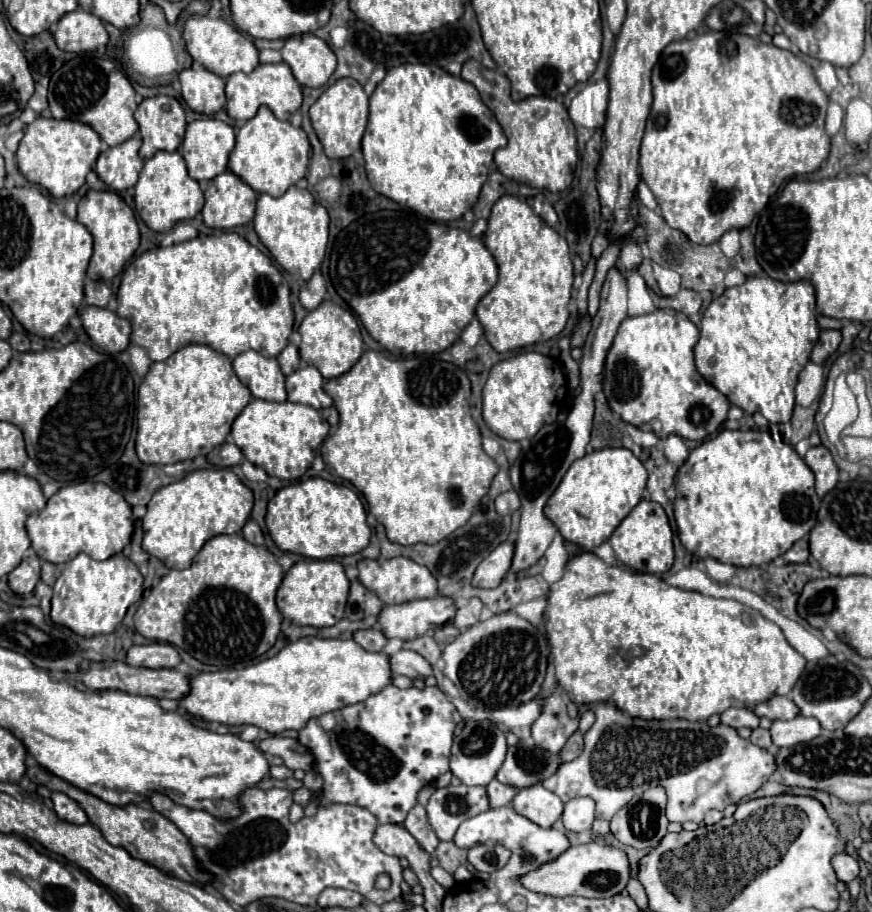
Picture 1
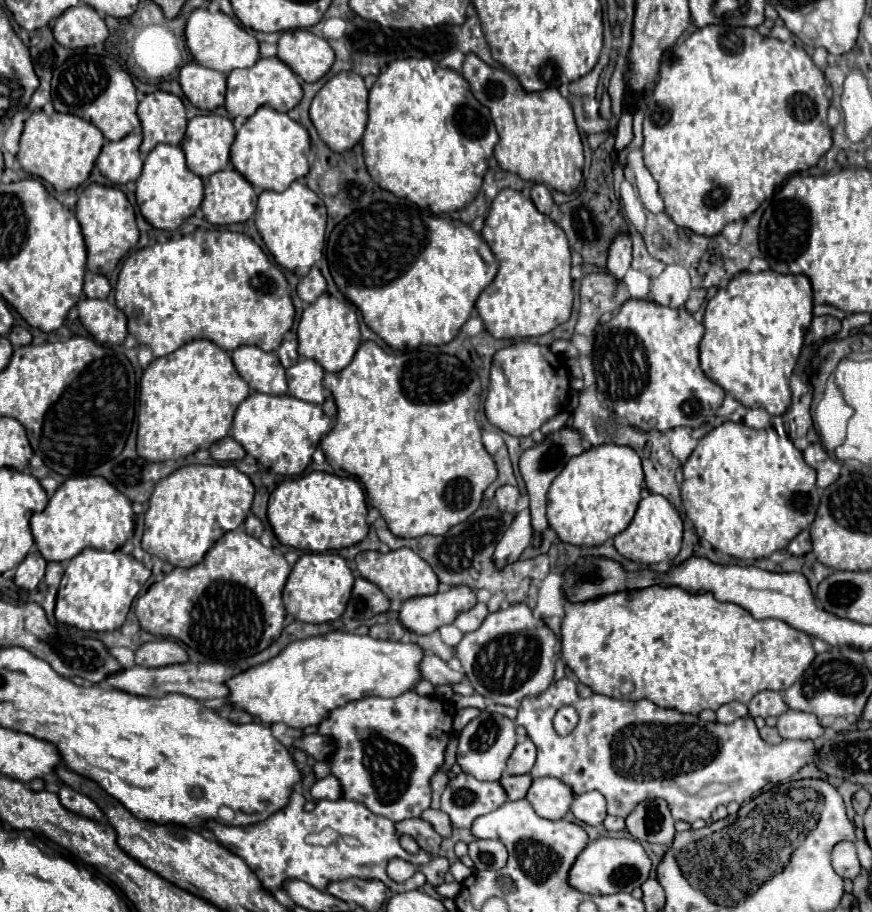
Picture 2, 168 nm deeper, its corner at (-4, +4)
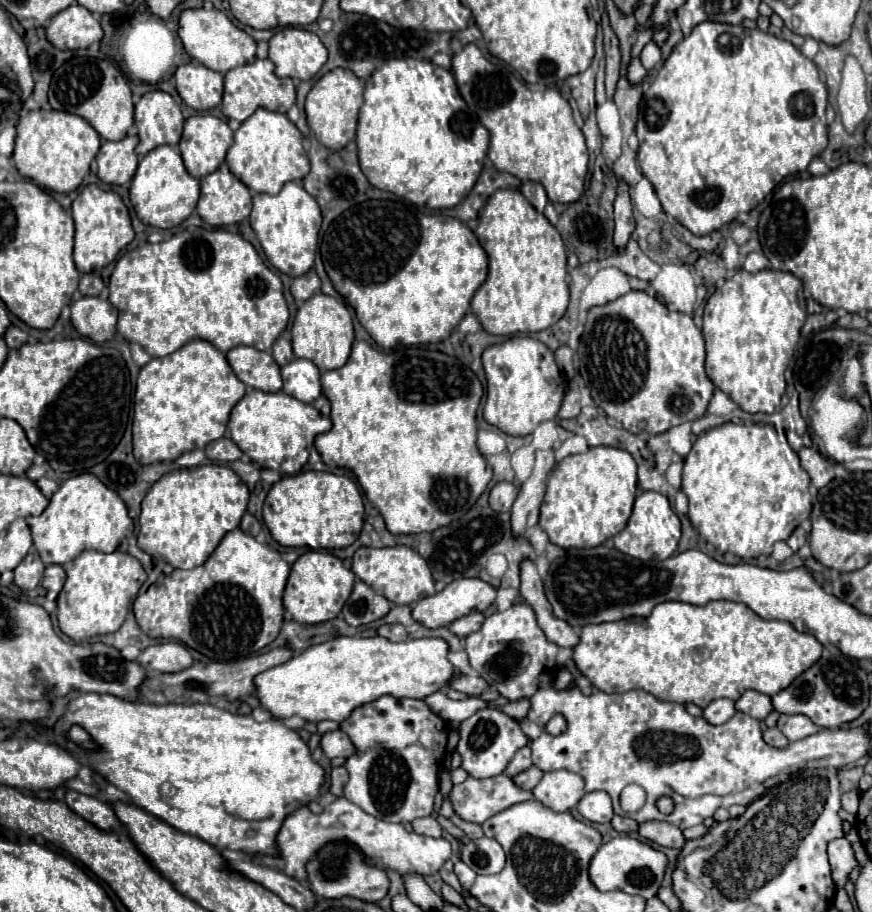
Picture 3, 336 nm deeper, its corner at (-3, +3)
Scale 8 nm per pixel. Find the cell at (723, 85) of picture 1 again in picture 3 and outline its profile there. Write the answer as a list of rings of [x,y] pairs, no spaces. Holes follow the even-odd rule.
[[[702,22],[698,24],[690,36],[686,36],[682,42],[678,42],[672,50],[672,54],[666,58],[664,66],[656,74],[650,88],[644,92],[640,108],[638,108],[638,120],[636,120],[636,136],[640,140],[638,148],[638,166],[642,174],[652,182],[662,208],[668,216],[676,218],[682,226],[686,226],[692,234],[704,236],[714,230],[720,230],[724,224],[730,224],[738,212],[750,212],[754,206],[758,206],[766,194],[770,194],[780,182],[784,182],[788,176],[794,176],[810,164],[812,158],[820,156],[820,152],[828,144],[828,126],[826,126],[826,96],[828,90],[820,82],[820,74],[816,64],[806,58],[794,44],[776,38],[774,34],[750,30],[744,26],[734,24],[722,24],[722,22]]]

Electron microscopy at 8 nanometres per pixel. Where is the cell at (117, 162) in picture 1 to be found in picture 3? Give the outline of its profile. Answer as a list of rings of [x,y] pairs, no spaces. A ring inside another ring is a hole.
[[[128,134],[126,138],[116,142],[104,142],[96,156],[98,178],[106,184],[130,182],[138,166],[138,156],[134,152],[136,144],[138,144],[136,134]]]

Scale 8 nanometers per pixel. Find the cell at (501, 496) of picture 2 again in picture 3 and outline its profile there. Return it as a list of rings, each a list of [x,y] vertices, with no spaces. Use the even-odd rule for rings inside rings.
[[[498,482],[490,490],[490,508],[494,512],[510,512],[516,496],[518,496],[518,488],[512,482]]]

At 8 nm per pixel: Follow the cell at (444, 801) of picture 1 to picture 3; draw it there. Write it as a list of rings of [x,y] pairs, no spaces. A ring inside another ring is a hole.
[[[500,774],[484,780],[468,776],[464,784],[454,786],[450,798],[458,816],[462,816],[468,822],[482,824],[494,814],[518,802],[532,800],[534,796],[530,790],[516,786],[512,778],[508,778],[506,774]]]

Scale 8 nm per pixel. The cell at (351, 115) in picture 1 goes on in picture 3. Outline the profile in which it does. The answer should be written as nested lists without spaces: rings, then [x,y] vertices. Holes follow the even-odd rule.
[[[334,68],[326,72],[306,96],[306,118],[316,138],[330,150],[344,148],[356,136],[358,110],[362,106],[362,86],[352,70]]]

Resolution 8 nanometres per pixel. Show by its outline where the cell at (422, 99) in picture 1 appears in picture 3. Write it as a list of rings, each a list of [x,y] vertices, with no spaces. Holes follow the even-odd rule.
[[[388,60],[366,82],[356,144],[364,176],[380,190],[406,198],[416,206],[452,208],[476,184],[488,142],[488,130],[458,94],[452,72],[430,60]]]

